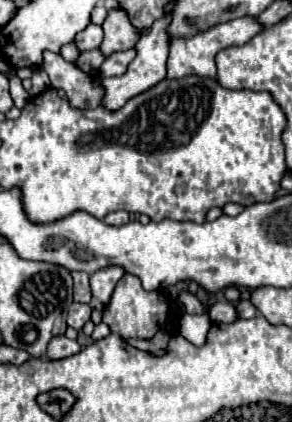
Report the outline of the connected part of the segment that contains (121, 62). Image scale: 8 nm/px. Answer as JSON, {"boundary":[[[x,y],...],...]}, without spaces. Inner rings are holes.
{"boundary":[[[129,48],[129,50],[125,50],[125,52],[113,52],[113,56],[105,58],[105,62],[101,64],[101,68],[99,68],[99,72],[95,74],[95,78],[121,76],[121,74],[127,70],[129,62],[135,58],[135,54],[137,54],[135,48]]]}

